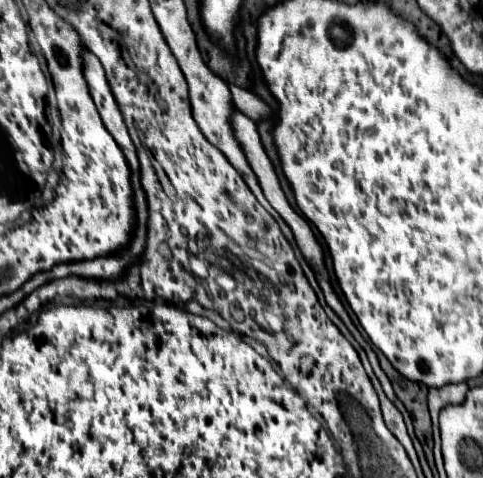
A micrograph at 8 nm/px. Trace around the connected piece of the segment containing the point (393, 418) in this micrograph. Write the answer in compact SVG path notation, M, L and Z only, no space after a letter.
M379 391L379 401L381 401L381 411L383 411L383 421L387 425L387 429L397 435L399 443L405 447L405 451L411 455L411 457L417 457L415 455L415 449L413 449L413 443L407 435L407 429L405 429L405 423L403 423L403 417L401 413L397 411L397 407L383 395L383 391Z

